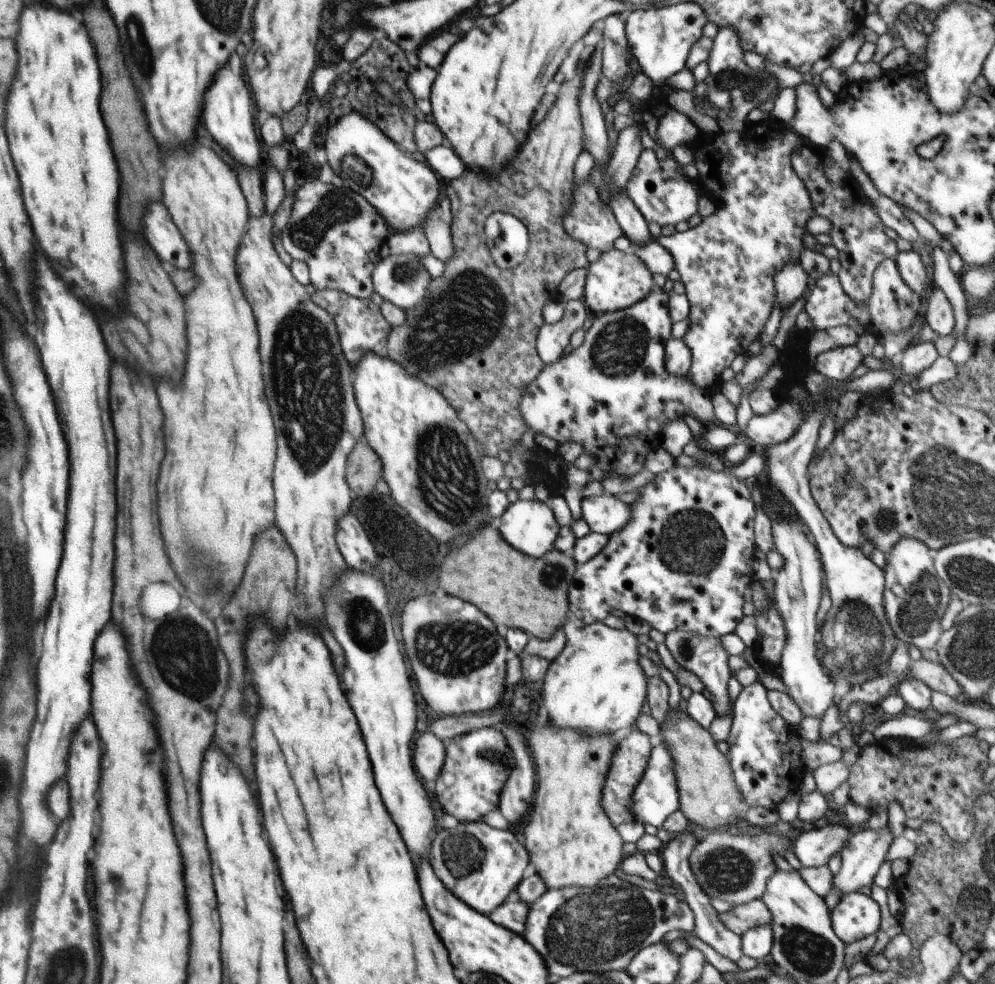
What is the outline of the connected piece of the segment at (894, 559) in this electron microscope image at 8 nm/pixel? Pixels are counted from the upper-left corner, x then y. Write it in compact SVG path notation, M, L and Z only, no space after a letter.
M908 536L899 540L886 556L883 601L890 628L901 642L912 644L918 650L934 649L943 633L940 620L952 594L950 588L937 575L932 550L920 540Z

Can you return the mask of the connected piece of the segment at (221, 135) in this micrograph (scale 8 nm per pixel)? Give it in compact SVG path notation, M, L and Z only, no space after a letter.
M224 68L224 72L216 76L216 84L212 84L212 92L208 92L208 116L204 116L204 126L236 164L246 168L256 168L260 164L260 140L254 132L254 102L244 80L232 74L230 68Z

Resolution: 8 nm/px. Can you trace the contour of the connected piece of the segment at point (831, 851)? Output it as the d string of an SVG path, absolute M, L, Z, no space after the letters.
M842 823L815 826L808 832L802 831L794 840L794 854L803 868L826 866L846 846L850 835L848 826Z

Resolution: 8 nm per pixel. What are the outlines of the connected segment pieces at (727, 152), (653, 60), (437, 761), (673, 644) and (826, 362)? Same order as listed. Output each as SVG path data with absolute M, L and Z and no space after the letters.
M773 118L760 123L747 123L742 132L702 133L700 140L692 146L693 163L699 170L696 183L702 192L721 200L722 205L717 205L711 215L686 232L653 238L672 254L675 269L686 288L685 295L690 302L690 314L687 316L690 326L682 340L692 352L692 366L687 376L704 394L712 396L719 390L723 370L730 367L738 355L748 354L750 344L761 336L777 301L776 273L788 264L800 263L800 255L805 248L803 235L807 232L808 221L816 212L804 182L792 168L790 154L806 142L806 138L794 132L790 122Z
M680 2L674 5L634 10L625 21L625 32L631 57L636 58L641 71L656 86L662 86L666 80L686 68L692 46L700 40L702 30L708 18L699 4Z
M419 732L413 743L414 768L422 780L436 780L446 756L446 745L432 734Z
M674 630L666 634L665 647L667 648L667 660L673 664L679 664L687 671L693 672L704 682L704 688L710 692L712 696L712 706L717 716L726 716L732 710L730 698L728 697L728 680L733 676L730 670L728 659L730 655L724 648L720 637L698 636L694 632L686 632L686 630Z
M857 345L838 347L820 353L812 367L829 380L845 381L853 376L854 370L862 363L863 356Z

